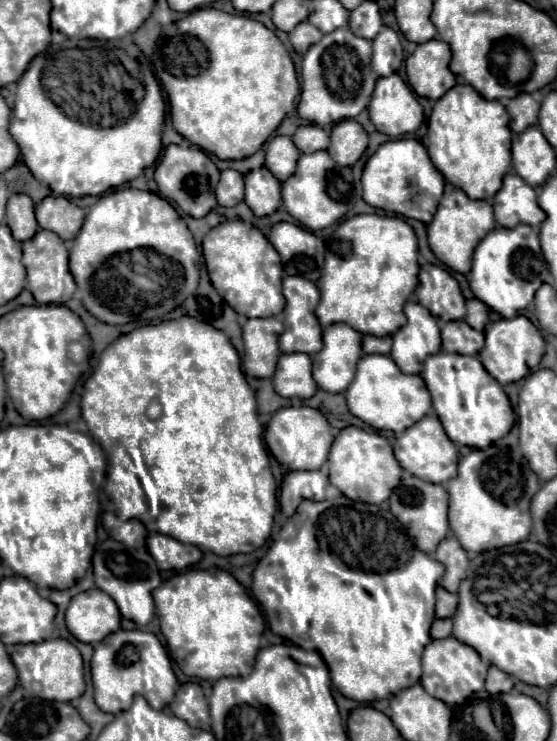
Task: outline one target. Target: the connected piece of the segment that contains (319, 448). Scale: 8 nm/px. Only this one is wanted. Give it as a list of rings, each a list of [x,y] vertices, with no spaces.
[[[288,406],[280,408],[272,416],[264,432],[264,441],[274,458],[288,470],[318,470],[328,458],[334,434],[320,410],[310,406],[298,406],[298,408]]]

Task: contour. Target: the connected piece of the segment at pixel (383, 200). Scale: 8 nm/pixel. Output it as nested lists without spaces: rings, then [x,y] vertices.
[[[400,138],[384,142],[368,158],[362,172],[362,188],[366,204],[428,224],[432,222],[432,214],[436,214],[436,206],[444,190],[444,176],[436,170],[436,166],[432,166],[426,148],[418,140]]]

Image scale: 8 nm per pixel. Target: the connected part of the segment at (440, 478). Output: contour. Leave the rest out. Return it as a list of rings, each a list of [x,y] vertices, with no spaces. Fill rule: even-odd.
[[[426,416],[416,426],[410,426],[394,444],[396,460],[404,470],[432,484],[442,484],[456,476],[458,466],[458,446],[446,436],[440,420],[436,416]]]

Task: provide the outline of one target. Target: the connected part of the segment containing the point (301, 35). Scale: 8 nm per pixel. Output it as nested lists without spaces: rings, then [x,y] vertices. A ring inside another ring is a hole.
[[[300,22],[300,26],[296,26],[292,32],[290,32],[290,44],[294,46],[296,52],[304,54],[312,44],[320,42],[324,34],[320,30],[316,30],[310,22]]]

